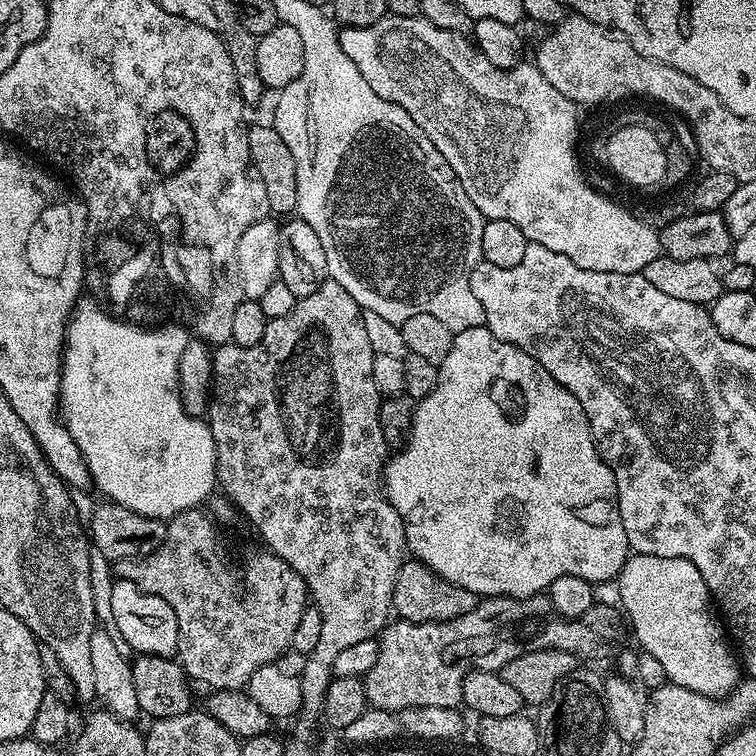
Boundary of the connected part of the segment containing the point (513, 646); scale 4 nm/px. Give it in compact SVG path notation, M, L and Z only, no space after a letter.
M546 594L523 598L490 596L476 603L470 614L462 614L458 618L446 621L445 624L415 624L396 618L385 624L378 637L378 662L374 662L374 666L370 666L370 670L362 678L366 698L373 709L390 712L418 707L459 709L462 704L462 682L473 670L499 670L506 666L506 662L521 656L524 651L533 652L543 648L566 650L566 654L574 654L581 661L611 661L625 647L624 632L626 636L626 620L619 607L596 602L590 610L586 610L586 614L571 620L557 614L552 600Z

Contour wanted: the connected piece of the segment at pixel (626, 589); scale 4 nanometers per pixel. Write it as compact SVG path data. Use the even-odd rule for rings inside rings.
M632 554L622 566L618 583L619 607L630 625L631 635L632 632L636 635L643 651L658 658L671 683L713 698L727 696L740 683L742 668L737 653L714 611L713 597L694 562L686 558Z

